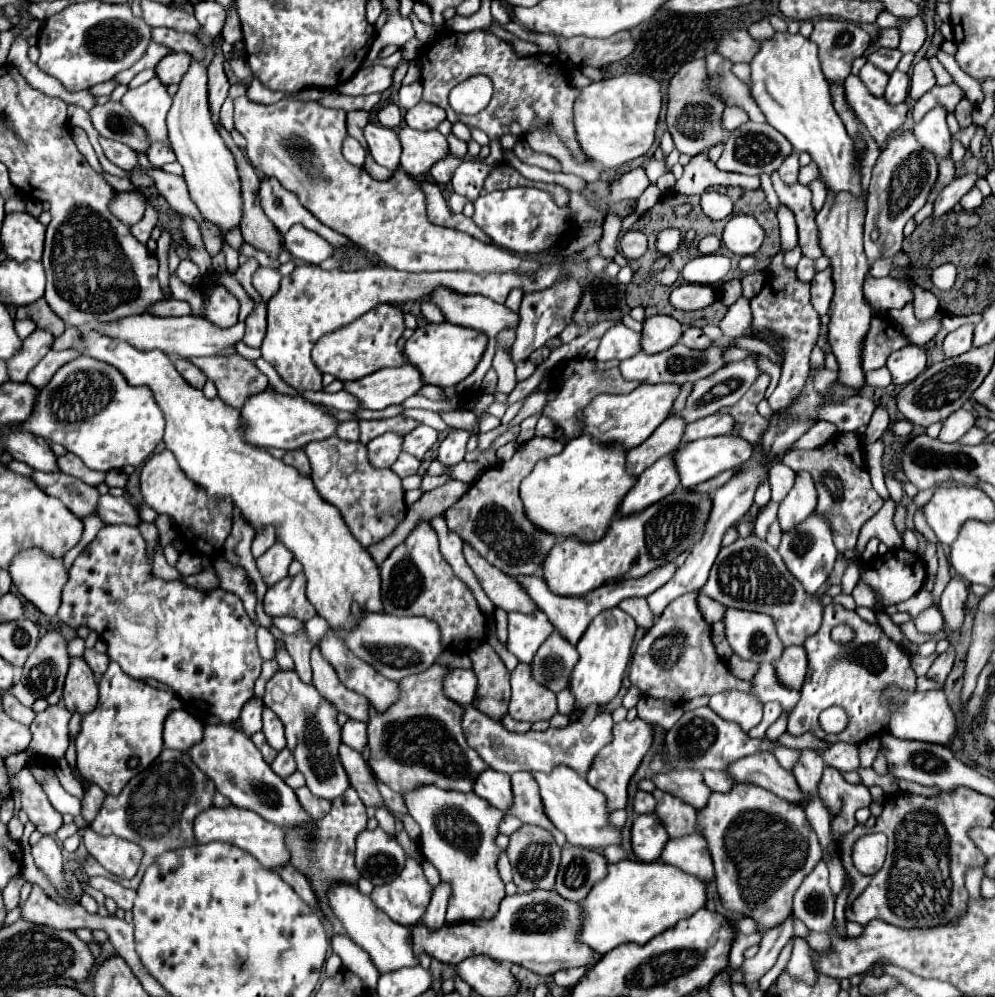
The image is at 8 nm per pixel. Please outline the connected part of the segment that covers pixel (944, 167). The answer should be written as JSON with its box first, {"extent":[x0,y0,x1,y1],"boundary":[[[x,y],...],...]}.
{"extent":[935,157,955,189],"boundary":[[[945,157],[939,161],[939,181],[937,181],[937,187],[935,189],[943,189],[949,181],[953,181],[955,177],[955,163],[951,157]]]}

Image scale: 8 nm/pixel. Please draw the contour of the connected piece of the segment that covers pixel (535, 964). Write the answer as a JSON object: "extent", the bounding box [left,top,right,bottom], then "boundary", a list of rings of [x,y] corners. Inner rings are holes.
{"extent":[411,891,601,977],"boundary":[[[531,891],[531,893],[515,893],[515,895],[507,895],[501,901],[501,907],[497,911],[497,915],[493,919],[481,919],[475,923],[445,923],[439,929],[427,929],[423,923],[411,925],[411,935],[413,935],[413,949],[415,955],[419,957],[421,953],[431,955],[433,959],[441,961],[441,963],[449,963],[449,965],[457,965],[467,957],[473,955],[487,955],[495,961],[501,963],[513,963],[513,965],[521,965],[525,969],[535,971],[541,977],[549,977],[559,969],[569,969],[569,967],[591,967],[599,961],[601,955],[597,955],[595,951],[591,951],[587,945],[581,945],[577,941],[577,927],[581,923],[581,907],[579,903],[561,899],[561,895],[557,895],[555,891]]]}

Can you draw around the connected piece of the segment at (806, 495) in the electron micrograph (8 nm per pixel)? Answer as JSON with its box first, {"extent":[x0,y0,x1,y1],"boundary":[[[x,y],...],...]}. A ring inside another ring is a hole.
{"extent":[779,471,817,531],"boundary":[[[799,471],[795,475],[793,489],[787,493],[787,497],[779,505],[781,529],[789,531],[795,525],[799,525],[801,521],[805,521],[811,515],[811,511],[815,509],[815,505],[817,505],[815,483],[809,473]]]}

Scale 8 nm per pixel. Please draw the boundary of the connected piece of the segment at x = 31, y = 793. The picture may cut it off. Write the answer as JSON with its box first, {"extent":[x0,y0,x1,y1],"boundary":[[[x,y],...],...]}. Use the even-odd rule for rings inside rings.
{"extent":[11,767,63,835],"boundary":[[[25,767],[13,779],[11,785],[19,787],[21,791],[21,809],[29,815],[29,821],[41,831],[43,835],[55,835],[57,829],[63,825],[63,817],[59,811],[53,809],[47,795],[43,793],[41,785],[35,781],[31,771]]]}

